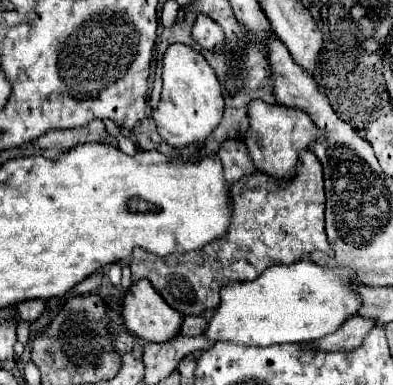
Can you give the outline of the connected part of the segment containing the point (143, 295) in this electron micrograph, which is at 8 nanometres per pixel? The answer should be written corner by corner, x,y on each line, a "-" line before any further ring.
147,279
135,283
125,295
121,315
125,327
149,343
163,343
165,339
173,339
173,335
179,333
183,319
179,311
161,299
161,295
149,285

